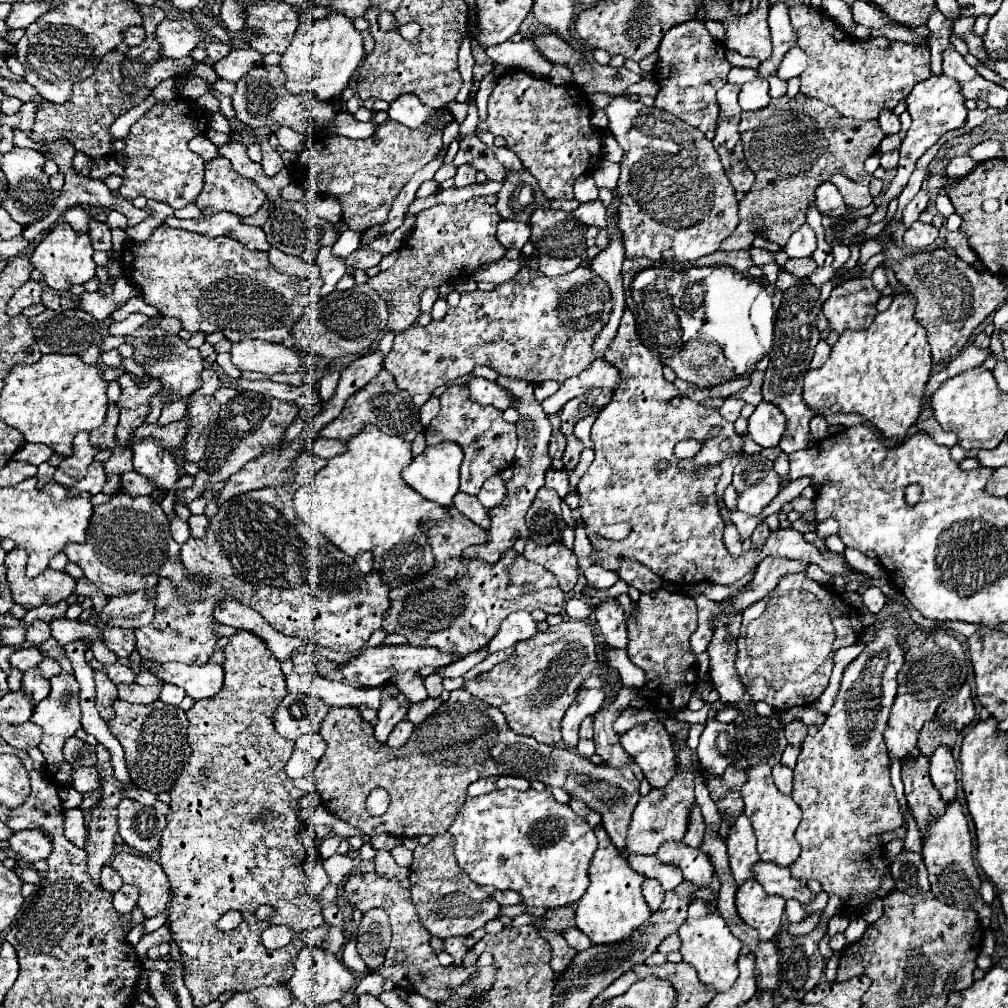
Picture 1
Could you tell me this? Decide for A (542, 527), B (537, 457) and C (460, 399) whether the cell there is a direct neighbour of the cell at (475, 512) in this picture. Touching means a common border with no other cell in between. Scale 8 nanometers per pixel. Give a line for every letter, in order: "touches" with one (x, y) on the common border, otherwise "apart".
A: apart
B: touches (489, 520)
C: touches (467, 493)

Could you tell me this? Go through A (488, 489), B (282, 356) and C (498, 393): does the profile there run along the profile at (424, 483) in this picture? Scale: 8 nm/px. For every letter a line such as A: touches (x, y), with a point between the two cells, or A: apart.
A: apart
B: apart
C: apart

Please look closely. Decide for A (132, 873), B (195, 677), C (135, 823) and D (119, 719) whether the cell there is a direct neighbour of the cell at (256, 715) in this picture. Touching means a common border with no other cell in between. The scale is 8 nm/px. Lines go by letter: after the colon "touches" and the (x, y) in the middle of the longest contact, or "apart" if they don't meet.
A: touches (169, 883)
B: touches (219, 689)
C: touches (162, 832)
D: touches (188, 756)

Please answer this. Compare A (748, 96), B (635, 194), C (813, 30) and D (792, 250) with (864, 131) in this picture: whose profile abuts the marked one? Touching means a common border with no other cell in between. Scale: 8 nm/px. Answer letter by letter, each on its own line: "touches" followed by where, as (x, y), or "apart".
A: touches (759, 109)
B: touches (735, 227)
C: touches (835, 108)
D: touches (791, 234)

